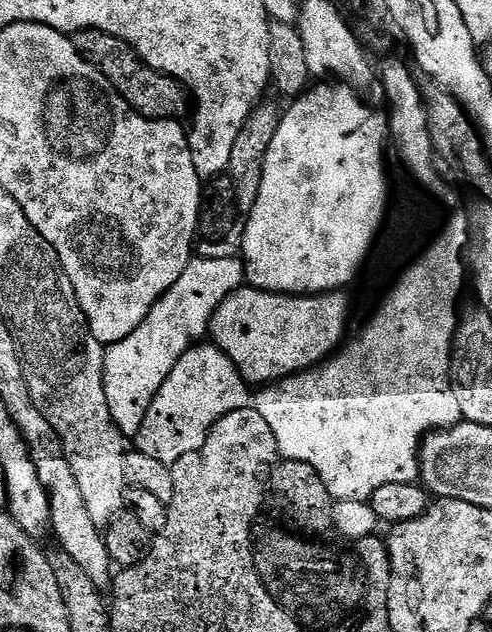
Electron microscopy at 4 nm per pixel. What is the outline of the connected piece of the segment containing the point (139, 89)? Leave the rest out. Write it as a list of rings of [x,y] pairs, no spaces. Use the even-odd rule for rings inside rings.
[[[80,30],[74,35],[73,41],[79,55],[93,64],[97,72],[109,80],[112,91],[124,98],[137,113],[144,114],[146,118],[175,118],[183,116],[179,114],[186,112],[187,102],[189,110],[189,94],[185,87],[175,78],[142,62],[139,53],[125,44],[125,40],[100,30]]]

